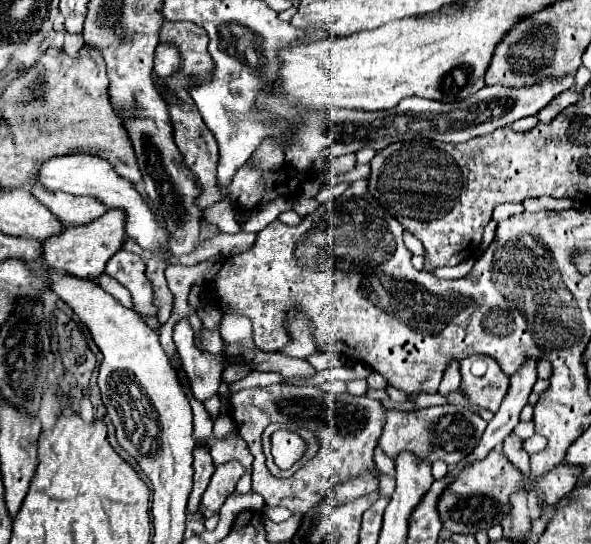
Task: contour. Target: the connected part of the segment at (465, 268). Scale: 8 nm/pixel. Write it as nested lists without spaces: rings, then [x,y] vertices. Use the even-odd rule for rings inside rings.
[[[467,259],[452,267],[436,268],[433,273],[440,279],[455,280],[467,276],[471,272],[473,265],[474,260]]]

